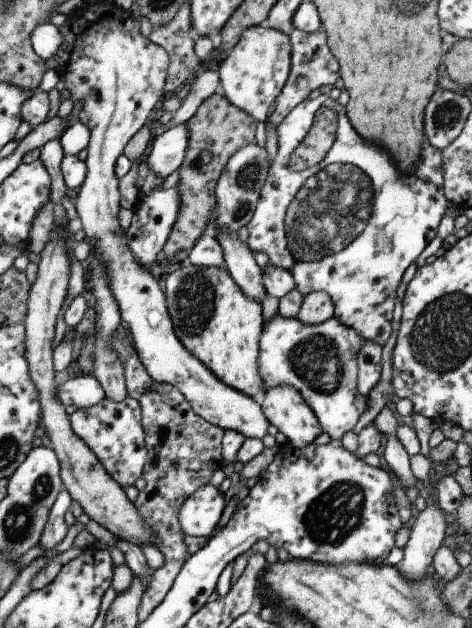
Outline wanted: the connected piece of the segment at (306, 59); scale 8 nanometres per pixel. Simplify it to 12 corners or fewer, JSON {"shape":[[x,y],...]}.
{"shape":[[322,27],[294,29],[290,70],[264,125],[276,128],[313,89],[340,76]]}

